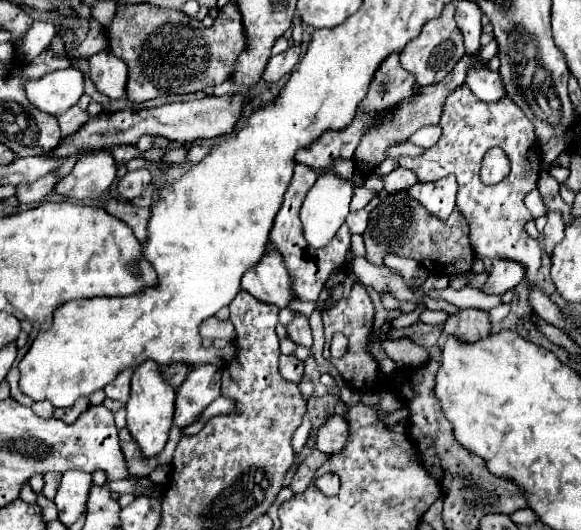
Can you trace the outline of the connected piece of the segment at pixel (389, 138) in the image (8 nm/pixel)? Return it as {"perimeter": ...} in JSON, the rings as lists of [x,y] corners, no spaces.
{"perimeter":[[[464,56],[462,60],[456,62],[456,66],[452,68],[452,72],[446,76],[446,80],[442,82],[436,82],[436,84],[430,84],[430,86],[414,86],[414,92],[410,94],[410,98],[402,100],[394,110],[392,110],[392,116],[388,118],[382,118],[382,122],[376,124],[376,128],[370,128],[356,152],[354,152],[354,164],[356,164],[356,172],[362,174],[362,176],[368,176],[374,172],[374,168],[378,168],[384,160],[386,160],[386,150],[400,144],[400,142],[406,142],[418,128],[422,126],[428,126],[428,124],[438,124],[440,122],[440,112],[442,112],[442,106],[444,106],[444,100],[448,98],[450,92],[454,92],[458,86],[464,84],[464,78],[466,78],[466,70],[468,70],[468,64],[480,64],[478,56]]]}

